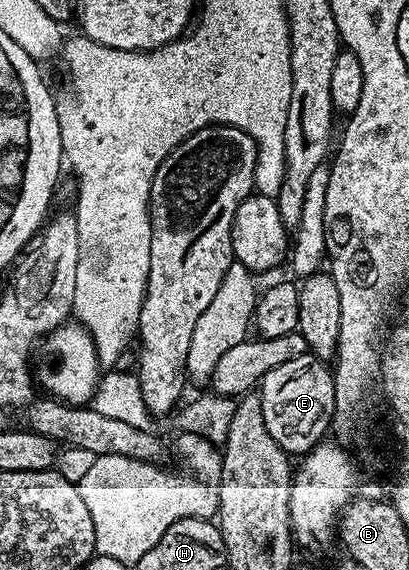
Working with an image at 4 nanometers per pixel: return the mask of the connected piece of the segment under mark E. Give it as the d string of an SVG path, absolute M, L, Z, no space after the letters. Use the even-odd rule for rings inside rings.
M307 351L280 367L272 367L260 382L264 427L288 455L305 455L331 432L334 424L334 375L331 366Z

